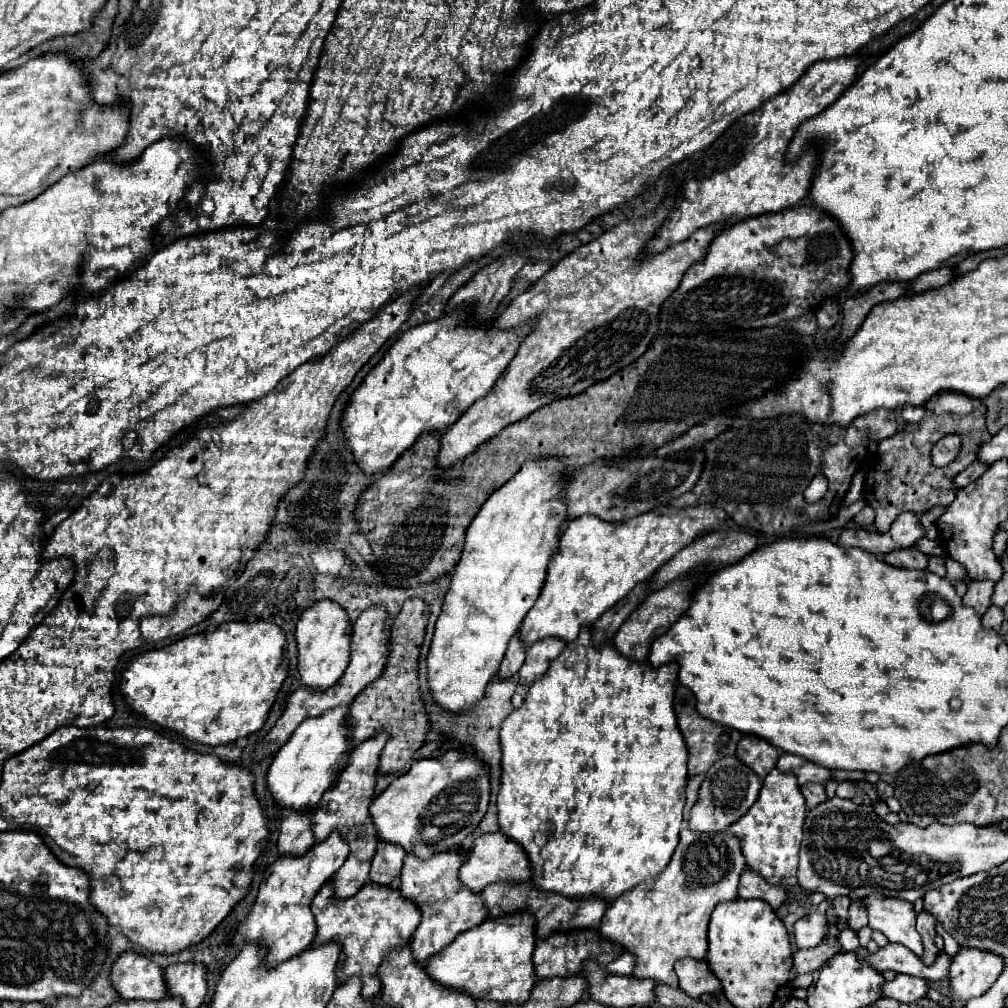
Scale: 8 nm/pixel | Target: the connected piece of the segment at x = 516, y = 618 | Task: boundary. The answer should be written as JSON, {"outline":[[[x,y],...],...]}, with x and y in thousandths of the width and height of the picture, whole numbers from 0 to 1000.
{"outline":[[[548,454],[544,458],[522,458],[522,462],[518,462],[508,476],[496,482],[480,498],[462,526],[460,546],[456,558],[450,563],[423,653],[427,690],[438,704],[446,706],[448,710],[456,710],[468,704],[476,692],[480,692],[482,681],[494,667],[502,641],[512,629],[512,621],[516,621],[516,613],[520,613],[536,589],[544,554],[548,552],[548,546],[552,546],[552,534],[562,520],[556,478],[560,468],[560,462],[556,462],[556,458],[548,458]]]}

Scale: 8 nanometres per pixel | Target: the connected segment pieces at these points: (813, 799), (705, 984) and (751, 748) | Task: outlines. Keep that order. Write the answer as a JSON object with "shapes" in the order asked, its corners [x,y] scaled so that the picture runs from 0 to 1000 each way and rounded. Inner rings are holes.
{"shapes":[[[[813,776],[798,778],[798,780],[796,780],[796,790],[800,792],[800,800],[802,800],[802,802],[806,802],[806,800],[817,796],[817,792],[819,792],[817,778],[813,778]]],[[[677,950],[671,954],[671,966],[675,970],[675,982],[687,990],[694,990],[698,986],[712,988],[716,984],[714,972],[702,962],[698,952],[690,954],[688,950]]],[[[736,730],[730,744],[730,752],[734,752],[734,756],[746,762],[754,772],[760,772],[764,768],[764,764],[772,756],[772,750],[774,744],[750,730]]]]}

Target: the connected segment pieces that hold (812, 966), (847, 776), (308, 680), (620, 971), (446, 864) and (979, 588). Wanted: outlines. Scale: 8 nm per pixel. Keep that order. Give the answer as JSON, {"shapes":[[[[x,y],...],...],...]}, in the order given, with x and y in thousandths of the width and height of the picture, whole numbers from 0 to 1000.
{"shapes":[[[[831,933],[825,935],[825,940],[817,938],[817,935],[815,935],[810,940],[804,940],[804,942],[792,942],[786,948],[786,964],[788,966],[810,964],[821,950],[825,950],[831,944],[835,944],[835,938],[831,937]]],[[[824,764],[825,772],[831,776],[835,775],[859,775],[858,767],[854,765]]],[[[319,595],[310,599],[300,611],[294,621],[294,637],[296,637],[296,667],[298,679],[319,687],[329,683],[337,671],[341,669],[341,661],[345,659],[345,633],[349,629],[349,621],[345,609],[327,595]]],[[[615,946],[609,954],[605,954],[601,958],[601,962],[605,966],[611,966],[611,968],[625,968],[627,966],[627,946]]],[[[454,845],[437,847],[437,851],[425,851],[425,855],[417,855],[417,851],[409,851],[407,847],[401,853],[399,865],[397,865],[397,887],[403,893],[409,893],[415,903],[419,905],[417,919],[413,921],[407,942],[409,950],[415,956],[421,956],[427,946],[437,944],[440,938],[444,938],[454,927],[478,917],[484,907],[480,907],[480,899],[476,899],[476,887],[468,887],[466,883],[460,883],[454,873],[454,861],[458,859],[458,851]]],[[[980,575],[960,577],[960,587],[956,589],[956,601],[966,603],[968,609],[974,611],[984,601],[984,597],[982,597],[984,585],[986,585],[986,579],[980,577]]]]}

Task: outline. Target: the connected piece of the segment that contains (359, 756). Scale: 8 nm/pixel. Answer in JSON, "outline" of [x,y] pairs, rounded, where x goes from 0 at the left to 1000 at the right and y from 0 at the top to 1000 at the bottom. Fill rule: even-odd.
{"outline":[[[377,728],[373,732],[367,732],[363,736],[359,736],[357,740],[353,740],[347,748],[347,754],[343,758],[343,762],[337,768],[337,774],[347,776],[347,784],[343,784],[341,788],[337,786],[335,780],[327,782],[323,786],[323,790],[317,794],[317,798],[312,806],[310,806],[310,827],[312,827],[312,835],[317,837],[319,833],[323,833],[331,823],[337,825],[337,829],[345,835],[347,839],[347,847],[343,851],[343,855],[339,857],[339,861],[331,867],[331,871],[327,873],[331,887],[335,891],[347,891],[351,889],[365,873],[365,865],[367,865],[367,855],[369,849],[373,845],[373,825],[369,823],[369,813],[365,808],[365,800],[369,794],[369,786],[371,786],[371,778],[373,778],[373,764],[375,764],[375,752],[377,752],[377,744],[381,742],[383,730]]]}

